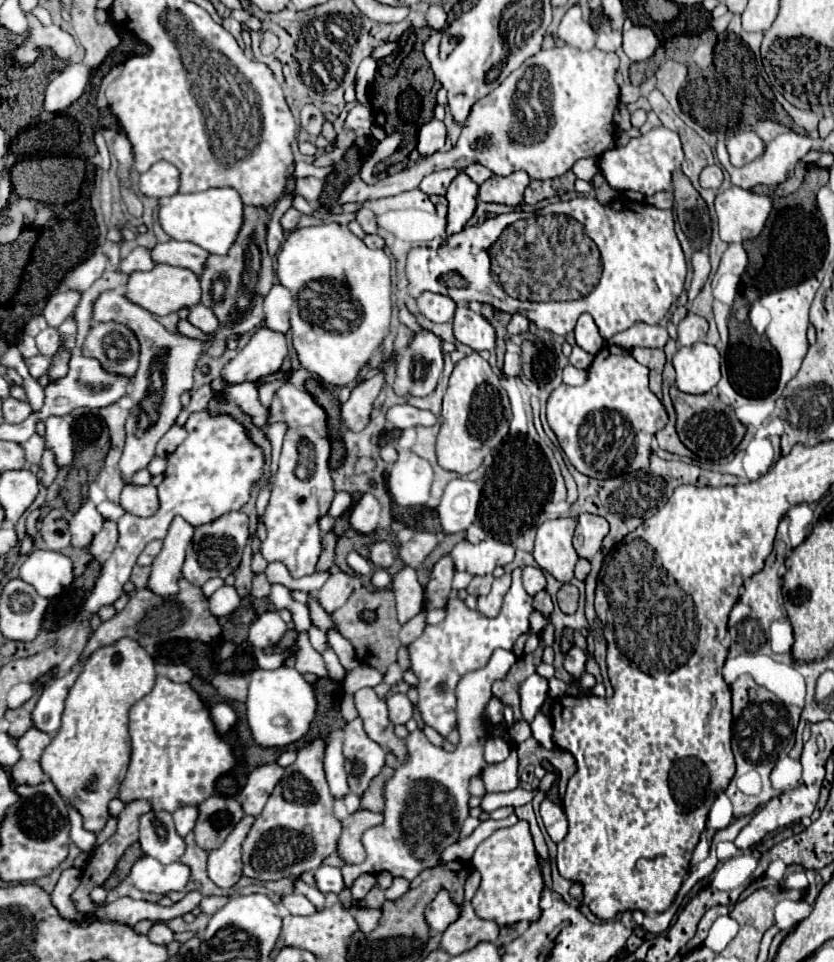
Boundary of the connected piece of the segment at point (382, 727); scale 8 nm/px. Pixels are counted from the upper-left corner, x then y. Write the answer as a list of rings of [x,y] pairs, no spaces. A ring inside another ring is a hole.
[[[369,687],[359,689],[355,695],[355,707],[359,711],[359,717],[365,723],[367,735],[377,741],[383,749],[393,751],[399,763],[407,761],[407,751],[403,741],[395,735],[393,723],[387,717],[387,705],[383,699],[377,697],[377,693]]]

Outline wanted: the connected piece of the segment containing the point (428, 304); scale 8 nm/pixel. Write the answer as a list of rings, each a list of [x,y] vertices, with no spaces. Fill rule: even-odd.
[[[423,293],[417,299],[419,305],[419,313],[423,313],[427,319],[431,319],[433,323],[447,323],[453,321],[455,315],[455,301],[447,295],[439,295],[439,293]]]

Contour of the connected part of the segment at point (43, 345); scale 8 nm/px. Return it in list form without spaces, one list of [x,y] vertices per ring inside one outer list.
[[[47,327],[45,331],[41,331],[41,333],[35,337],[35,343],[37,343],[37,349],[39,349],[41,355],[53,357],[55,351],[59,349],[59,331],[53,329],[53,327]]]

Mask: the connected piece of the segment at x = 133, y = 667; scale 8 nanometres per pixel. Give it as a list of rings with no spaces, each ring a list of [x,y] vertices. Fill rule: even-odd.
[[[123,637],[115,641],[113,645],[99,647],[85,663],[83,671],[79,673],[77,681],[69,689],[69,695],[65,699],[65,711],[61,717],[61,727],[49,747],[43,751],[41,767],[51,777],[59,793],[65,797],[65,801],[75,807],[83,815],[83,827],[85,829],[97,829],[101,831],[109,819],[107,805],[113,797],[119,793],[119,785],[125,779],[129,757],[131,757],[131,737],[129,737],[129,707],[135,705],[139,699],[143,699],[147,693],[151,693],[155,685],[155,659],[145,651],[139,641],[131,637]]]

